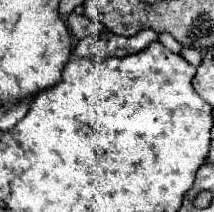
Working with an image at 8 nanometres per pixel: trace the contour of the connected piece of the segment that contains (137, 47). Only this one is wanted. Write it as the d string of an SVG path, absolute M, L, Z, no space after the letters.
M142 30L136 36L130 36L130 38L116 36L111 33L104 37L108 40L108 50L112 52L112 56L118 58L122 58L126 54L142 52L144 46L150 46L150 42L158 42L158 34L154 30Z

